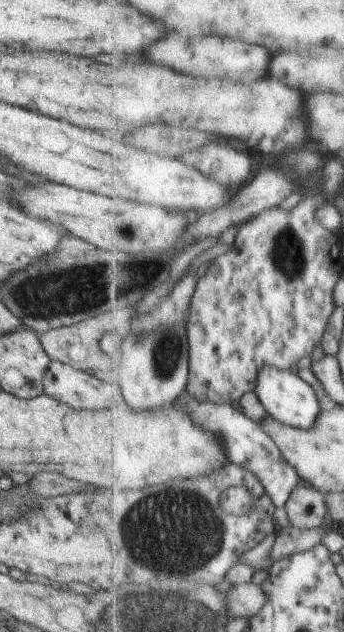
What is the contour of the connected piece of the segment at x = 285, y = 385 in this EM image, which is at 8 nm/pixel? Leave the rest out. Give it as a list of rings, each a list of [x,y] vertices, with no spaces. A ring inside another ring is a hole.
[[[263,367],[257,379],[255,392],[260,403],[266,412],[291,427],[301,427],[301,429],[311,429],[317,425],[317,419],[323,413],[319,399],[315,395],[315,389],[306,383],[302,373],[293,373],[289,369],[279,369],[279,367]]]

